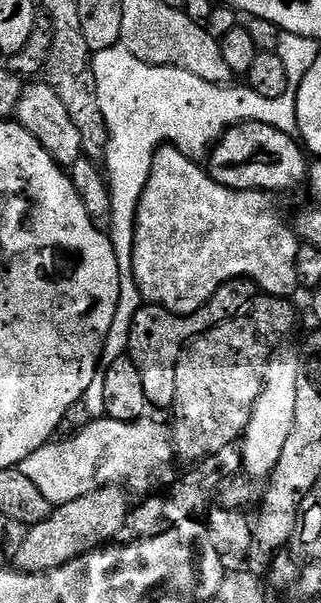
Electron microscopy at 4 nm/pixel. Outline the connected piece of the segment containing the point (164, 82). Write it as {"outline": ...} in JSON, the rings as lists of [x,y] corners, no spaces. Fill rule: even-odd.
{"outline":[[[124,50],[117,54],[117,80],[101,78],[97,81],[99,107],[103,109],[109,131],[109,149],[103,161],[113,195],[107,235],[121,271],[119,306],[101,352],[101,362],[105,366],[128,353],[131,322],[143,306],[141,291],[133,277],[135,218],[139,198],[143,198],[147,178],[151,178],[151,166],[158,150],[170,144],[190,160],[200,161],[210,155],[211,149],[228,128],[251,122],[275,126],[275,130],[283,130],[283,134],[291,137],[298,135],[296,91],[283,94],[283,98],[263,98],[248,86],[233,88],[228,83],[212,84],[187,70],[148,65]]]}

